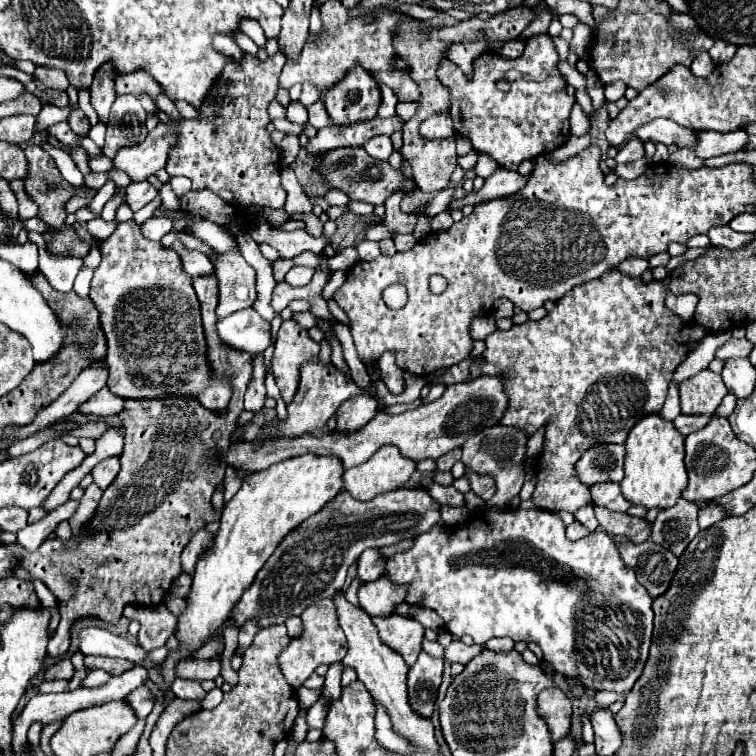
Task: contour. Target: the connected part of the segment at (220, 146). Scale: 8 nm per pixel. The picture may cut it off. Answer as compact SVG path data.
M278 52L274 58L268 58L266 62L260 62L258 58L252 58L250 54L244 56L242 64L232 62L234 76L220 76L218 84L214 86L214 92L210 92L210 100L198 110L200 120L172 120L164 112L158 112L160 120L166 124L178 124L182 128L182 140L178 140L178 148L172 148L170 160L166 166L166 172L170 176L186 176L192 180L194 190L210 190L218 194L226 204L234 206L240 216L246 216L248 206L266 206L266 208L284 208L286 202L286 190L280 184L280 150L272 144L270 134L266 132L268 118L268 104L274 100L278 90L278 76L282 72L282 66L286 60L282 60L282 54Z

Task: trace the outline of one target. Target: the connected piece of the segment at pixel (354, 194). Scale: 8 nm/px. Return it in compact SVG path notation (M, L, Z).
M336 148L326 152L326 184L330 188L338 188L350 196L350 200L362 200L368 204L384 204L384 200L398 192L404 190L406 194L416 190L414 180L406 178L400 170L394 170L386 160L374 160L372 156L366 154L364 148Z

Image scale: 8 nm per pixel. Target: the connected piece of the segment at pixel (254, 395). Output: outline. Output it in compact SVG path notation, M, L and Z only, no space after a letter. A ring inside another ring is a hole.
M262 356L254 358L254 378L248 386L246 392L246 400L244 400L244 408L250 412L260 412L264 408L264 400L266 400L266 388L264 388L264 360Z

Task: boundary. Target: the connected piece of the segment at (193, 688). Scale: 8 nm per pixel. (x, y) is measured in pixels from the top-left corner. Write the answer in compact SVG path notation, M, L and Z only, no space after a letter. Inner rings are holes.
M176 678L172 682L172 692L176 694L176 698L182 700L202 700L206 696L198 680L182 680L182 678Z

